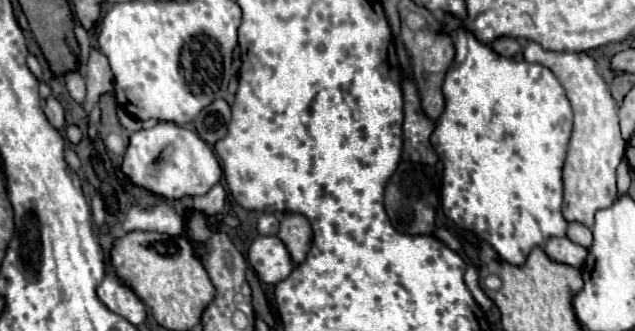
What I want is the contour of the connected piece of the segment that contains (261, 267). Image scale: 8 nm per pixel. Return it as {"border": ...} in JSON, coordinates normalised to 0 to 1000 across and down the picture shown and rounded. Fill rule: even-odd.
{"border":[[[408,713],[392,749],[392,792],[417,858],[439,858],[461,816],[449,737],[436,713]]]}

